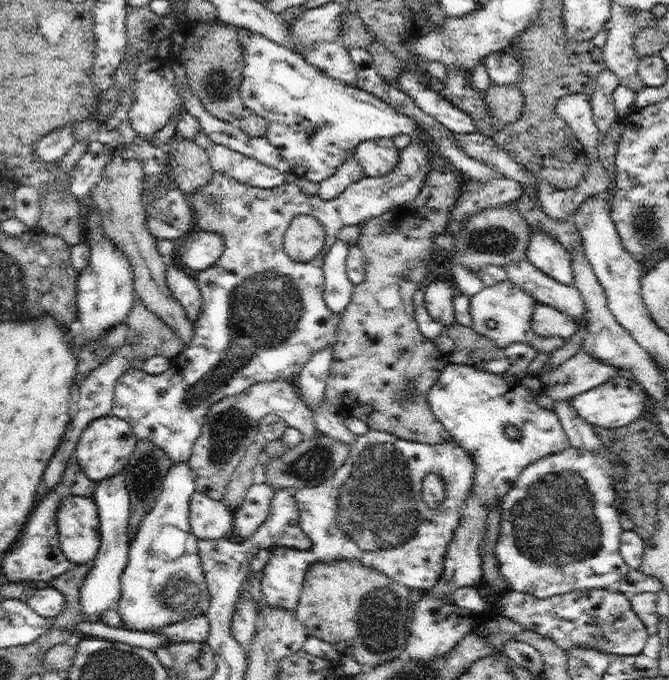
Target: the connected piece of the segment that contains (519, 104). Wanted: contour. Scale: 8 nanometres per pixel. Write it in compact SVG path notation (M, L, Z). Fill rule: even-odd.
M519 84L512 86L490 85L486 92L486 106L492 118L501 126L508 126L520 118L524 108L524 94Z

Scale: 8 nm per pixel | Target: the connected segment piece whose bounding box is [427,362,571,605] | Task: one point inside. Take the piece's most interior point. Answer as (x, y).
(475, 406)

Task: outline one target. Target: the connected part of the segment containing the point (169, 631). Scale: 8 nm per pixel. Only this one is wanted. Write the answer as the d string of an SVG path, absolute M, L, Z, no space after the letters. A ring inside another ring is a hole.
M204 614L188 617L182 621L170 623L160 629L154 629L154 634L168 636L170 643L206 641L209 634L209 620Z

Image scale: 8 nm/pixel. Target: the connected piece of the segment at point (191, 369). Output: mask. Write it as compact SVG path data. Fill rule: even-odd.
M412 140L411 144L400 150L400 160L394 170L388 173L386 176L368 177L364 176L360 180L353 182L346 190L342 191L342 194L338 194L334 200L322 200L318 194L306 195L302 193L301 188L297 182L288 182L275 186L274 188L258 188L258 186L250 186L250 184L242 184L234 178L228 178L220 172L214 172L212 180L206 184L206 186L200 186L194 194L189 197L190 205L194 209L197 220L195 221L195 230L216 231L216 233L224 237L225 252L221 258L216 262L216 265L207 270L200 271L196 283L200 293L202 294L203 305L202 313L195 323L195 334L192 338L192 342L188 344L184 350L180 351L178 355L171 359L171 367L164 373L160 374L148 374L142 367L128 367L122 376L116 381L114 403L111 410L111 414L126 420L128 424L134 429L134 434L138 441L150 440L156 448L164 450L168 454L168 458L173 460L174 463L187 463L192 454L192 449L196 440L198 440L200 433L202 432L202 425L205 423L205 416L207 410L212 407L216 402L222 401L227 397L234 397L238 394L247 392L254 383L266 383L272 382L272 380L280 380L280 378L294 380L296 375L304 368L304 365L316 352L320 352L322 348L326 346L333 346L334 342L338 339L339 325L342 323L341 314L335 314L332 309L328 308L323 298L325 292L325 275L324 275L324 260L325 255L328 253L330 247L338 240L338 232L342 230L343 226L358 226L362 221L368 218L374 217L374 215L382 215L382 213L394 208L395 206L408 203L412 199L418 197L422 185L424 185L424 179L430 171L430 155L429 147L427 145L421 145L416 140ZM298 214L312 215L322 223L325 232L325 243L323 244L320 253L314 256L313 260L309 262L295 262L291 260L284 251L282 246L282 237L284 232L288 228L288 225L292 222L292 219Z

